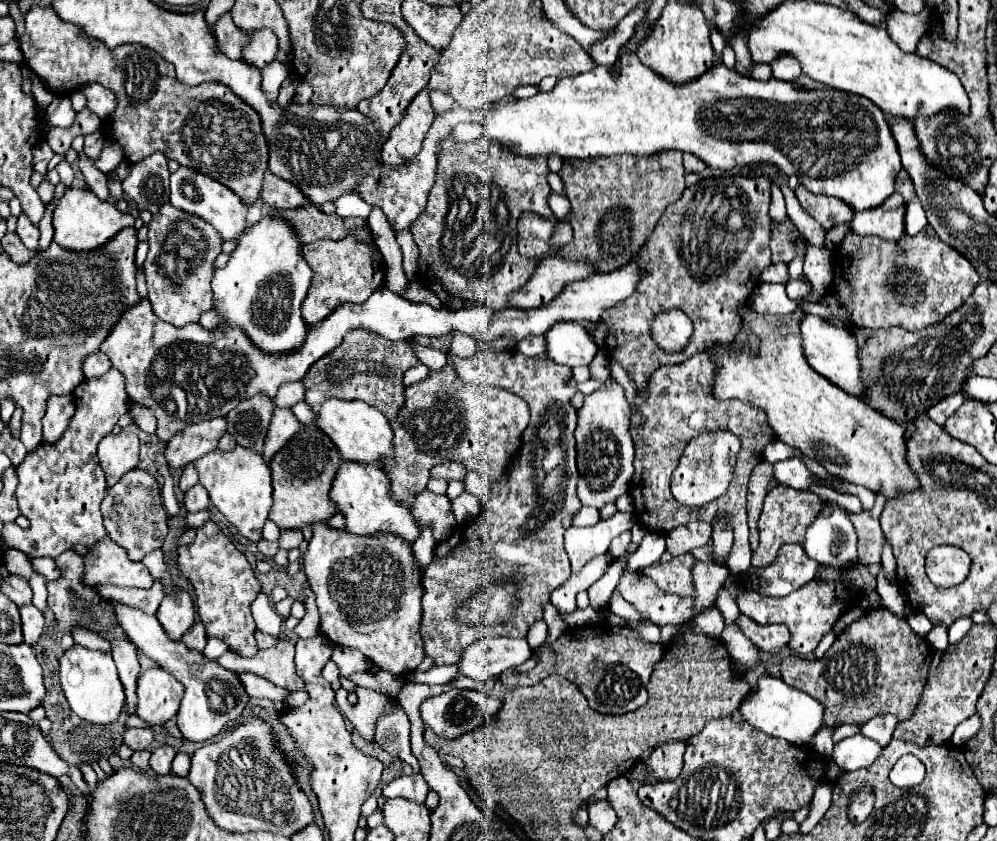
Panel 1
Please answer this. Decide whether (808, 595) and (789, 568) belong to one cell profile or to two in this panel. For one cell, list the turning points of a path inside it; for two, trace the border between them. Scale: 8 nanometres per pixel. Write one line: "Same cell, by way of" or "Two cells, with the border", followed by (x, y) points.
Two cells, with the border (745, 588), (765, 596), (784, 598), (791, 594), (791, 592), (809, 584), (816, 576), (820, 565)

